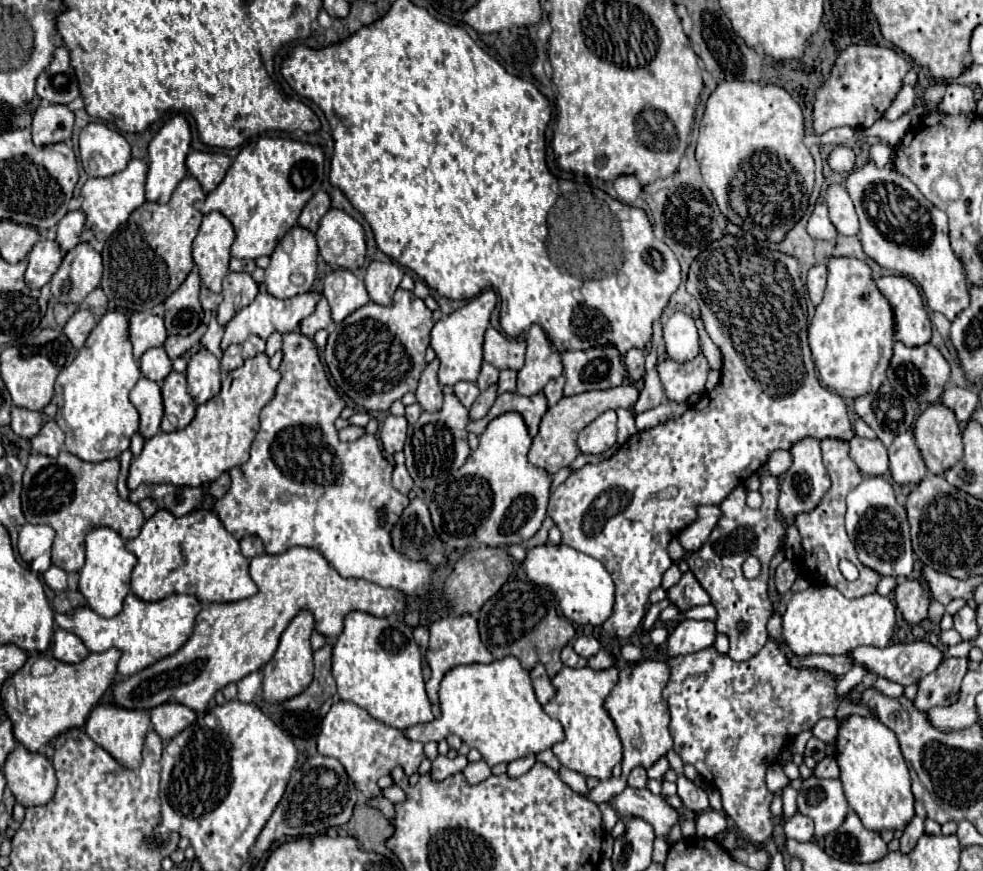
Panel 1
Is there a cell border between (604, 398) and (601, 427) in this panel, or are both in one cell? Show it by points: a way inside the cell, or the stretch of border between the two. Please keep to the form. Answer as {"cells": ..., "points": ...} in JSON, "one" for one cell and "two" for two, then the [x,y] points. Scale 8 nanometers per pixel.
{"cells":"two","points":[[580,452],[577,445],[579,433],[591,421],[597,419],[601,413],[615,410]]}

